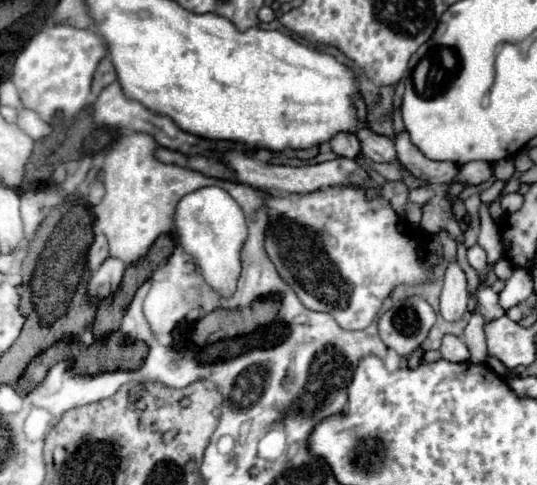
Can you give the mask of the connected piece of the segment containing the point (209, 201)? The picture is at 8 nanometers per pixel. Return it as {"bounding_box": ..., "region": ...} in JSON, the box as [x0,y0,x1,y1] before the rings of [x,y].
{"bounding_box":[172,186,248,298],"region":[[[206,186],[196,192],[190,192],[188,196],[182,196],[176,204],[172,220],[174,238],[178,246],[184,250],[184,254],[196,260],[196,266],[200,268],[204,282],[222,298],[230,298],[236,292],[236,282],[242,272],[240,252],[248,236],[246,220],[236,200],[232,200],[232,196],[224,192],[224,188]]]}

